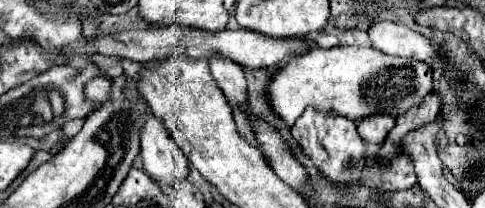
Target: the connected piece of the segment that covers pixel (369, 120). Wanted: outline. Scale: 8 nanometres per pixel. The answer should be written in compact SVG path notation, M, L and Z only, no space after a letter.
M378 114L378 116L366 116L364 120L358 122L358 132L362 136L364 142L372 142L372 144L382 144L388 136L388 132L396 126L396 118L394 116L386 116L386 114Z

